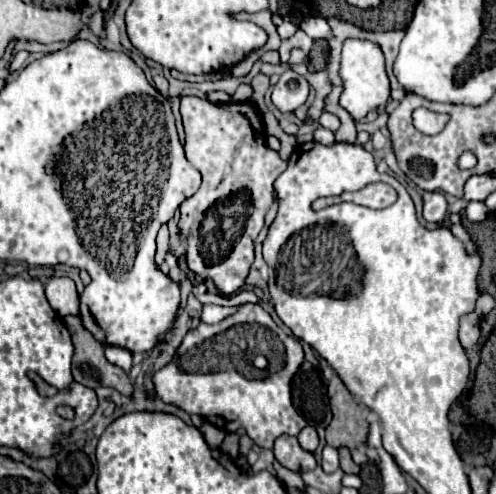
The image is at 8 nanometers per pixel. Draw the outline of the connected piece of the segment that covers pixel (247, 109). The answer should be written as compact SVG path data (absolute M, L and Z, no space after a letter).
M182 97L180 99L180 113L182 113L182 121L184 121L184 131L186 131L186 145L184 145L184 151L186 151L186 159L202 173L202 185L200 189L188 197L182 205L180 205L180 223L178 223L178 229L182 235L186 235L186 263L188 263L188 269L194 271L196 275L204 277L204 279L212 279L216 289L222 293L222 295L234 295L242 285L244 285L244 279L248 277L248 271L250 271L250 265L254 263L254 239L258 237L258 233L262 231L264 227L264 217L266 217L266 211L270 209L272 201L274 201L274 179L284 171L284 165L286 161L280 159L280 155L272 149L266 147L266 133L262 131L262 119L260 115L256 113L256 107L250 105L250 103L210 103L206 99L198 99L198 97Z

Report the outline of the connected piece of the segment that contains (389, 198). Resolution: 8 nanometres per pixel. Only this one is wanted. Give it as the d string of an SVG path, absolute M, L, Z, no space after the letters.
M372 183L372 185L366 185L360 191L342 193L338 197L320 199L322 207L334 205L334 203L342 203L342 201L352 201L352 203L358 203L358 205L364 205L364 207L372 207L372 209L384 209L384 207L388 207L388 205L392 205L396 201L396 191L390 185L386 185L386 183Z

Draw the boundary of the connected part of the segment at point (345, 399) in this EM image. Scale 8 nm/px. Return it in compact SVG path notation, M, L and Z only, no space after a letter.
M338 375L328 383L328 397L332 409L332 423L326 429L326 441L332 447L358 449L364 445L368 435L368 409L354 401L354 395L344 387Z

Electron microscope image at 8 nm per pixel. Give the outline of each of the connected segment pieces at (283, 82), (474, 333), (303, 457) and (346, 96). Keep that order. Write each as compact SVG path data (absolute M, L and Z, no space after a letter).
M286 69L278 83L274 85L274 91L272 91L272 103L282 111L282 113L290 113L290 111L296 111L298 107L302 107L306 103L310 95L310 85L308 81L298 75L296 71L292 69Z
M470 313L460 321L460 343L462 343L464 349L470 349L478 343L478 339L480 339L478 323L480 323L478 313Z
M280 435L274 443L274 455L276 459L290 471L312 471L316 467L316 459L312 453L304 453L300 449L300 443L296 437L290 435Z
M346 39L342 45L342 59L338 75L342 79L340 105L358 121L368 115L368 111L384 105L390 99L390 81L384 69L382 49L368 39Z

